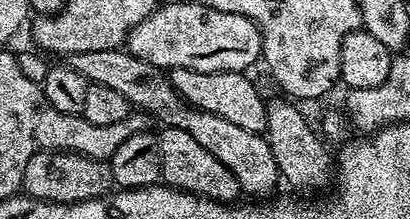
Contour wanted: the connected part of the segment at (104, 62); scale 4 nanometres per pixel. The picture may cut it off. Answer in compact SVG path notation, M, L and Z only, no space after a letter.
M125 47L112 50L87 50L85 54L76 54L69 57L68 63L76 70L76 74L84 74L84 78L91 84L109 86L111 90L117 90L124 94L124 98L135 109L141 110L149 117L155 116L159 125L184 130L184 134L192 134L208 154L220 158L228 170L236 178L239 189L246 192L250 198L266 198L277 184L280 184L276 158L272 158L272 150L268 146L265 135L261 132L243 130L241 126L235 126L220 118L220 114L208 114L206 110L200 110L192 106L170 84L165 75L159 74L160 69L136 58Z

